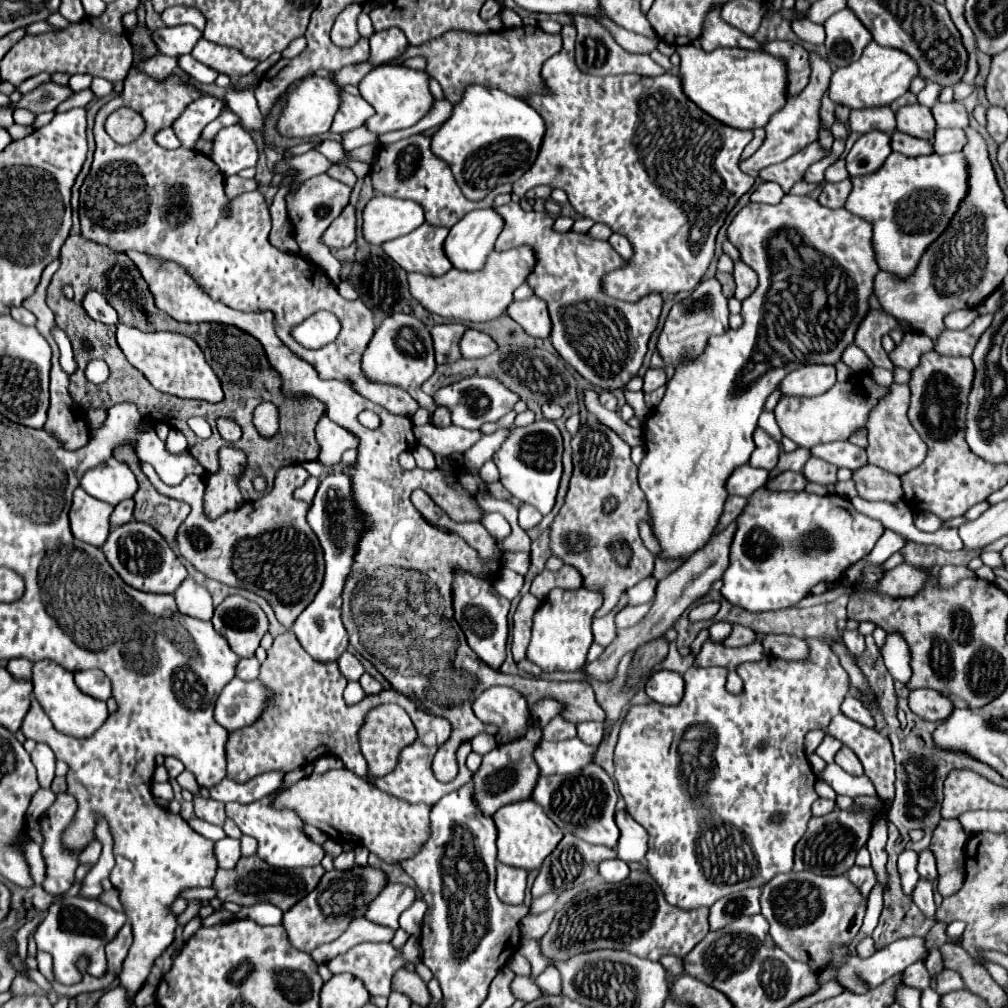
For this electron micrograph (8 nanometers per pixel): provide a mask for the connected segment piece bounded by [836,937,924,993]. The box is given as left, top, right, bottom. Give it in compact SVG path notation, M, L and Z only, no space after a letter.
M920 937L898 939L892 945L876 951L868 959L858 957L848 959L840 967L836 981L852 993L866 993L868 989L874 989L884 981L888 981L892 975L902 973L922 955L924 955L924 939Z

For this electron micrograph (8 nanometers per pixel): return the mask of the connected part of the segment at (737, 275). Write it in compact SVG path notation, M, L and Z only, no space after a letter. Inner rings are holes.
M742 261L734 263L734 279L736 279L736 299L738 301L750 297L754 293L754 289L758 287L756 273Z

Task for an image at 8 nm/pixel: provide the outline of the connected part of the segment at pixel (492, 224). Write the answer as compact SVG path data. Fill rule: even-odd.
M478 209L462 217L444 241L446 257L460 271L480 271L504 227L494 209Z

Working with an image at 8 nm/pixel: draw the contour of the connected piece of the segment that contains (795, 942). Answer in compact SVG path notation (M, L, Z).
M790 871L776 875L762 887L760 907L770 923L774 943L792 959L806 963L814 973L824 969L836 947L850 943L862 927L868 901L846 875L816 875L812 871Z

